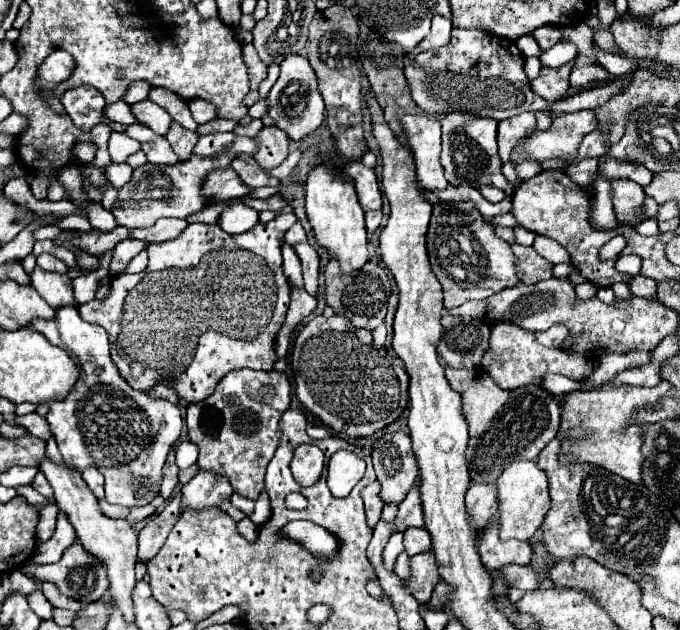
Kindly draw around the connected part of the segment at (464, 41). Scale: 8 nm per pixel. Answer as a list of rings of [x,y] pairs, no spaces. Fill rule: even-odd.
[[[453,28],[451,42],[437,50],[427,50],[415,56],[415,60],[407,60],[405,78],[409,82],[413,100],[421,110],[439,116],[443,112],[471,112],[477,116],[489,116],[495,120],[503,120],[509,116],[517,116],[525,110],[547,110],[553,114],[567,114],[585,108],[599,108],[609,102],[615,94],[619,94],[637,68],[619,76],[617,80],[603,84],[599,88],[581,90],[577,94],[565,96],[557,102],[547,102],[541,96],[533,94],[529,86],[529,78],[525,76],[525,58],[521,50],[509,38],[497,38],[485,30],[467,30]]]

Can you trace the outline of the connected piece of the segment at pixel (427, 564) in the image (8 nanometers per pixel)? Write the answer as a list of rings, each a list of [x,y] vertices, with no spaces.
[[[433,552],[413,556],[409,560],[409,566],[411,566],[411,576],[403,580],[403,584],[415,596],[417,602],[429,602],[433,588],[441,582],[437,574],[437,560],[433,558]]]

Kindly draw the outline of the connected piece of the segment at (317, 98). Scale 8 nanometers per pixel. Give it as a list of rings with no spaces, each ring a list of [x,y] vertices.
[[[293,54],[283,60],[279,80],[271,88],[267,102],[269,102],[269,116],[271,116],[273,124],[279,130],[283,130],[287,134],[287,138],[291,138],[295,142],[313,134],[325,118],[325,104],[317,90],[317,76],[315,76],[309,60],[301,54]]]

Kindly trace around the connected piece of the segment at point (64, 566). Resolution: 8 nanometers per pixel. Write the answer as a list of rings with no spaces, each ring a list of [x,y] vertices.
[[[75,542],[73,546],[69,546],[59,562],[55,562],[55,564],[37,564],[37,562],[29,560],[21,568],[21,572],[27,574],[27,576],[35,576],[39,580],[45,580],[45,582],[55,582],[65,596],[79,600],[83,606],[89,604],[89,602],[99,600],[107,592],[107,588],[109,588],[109,578],[107,578],[105,566],[93,554],[89,554],[81,546],[81,542]]]

